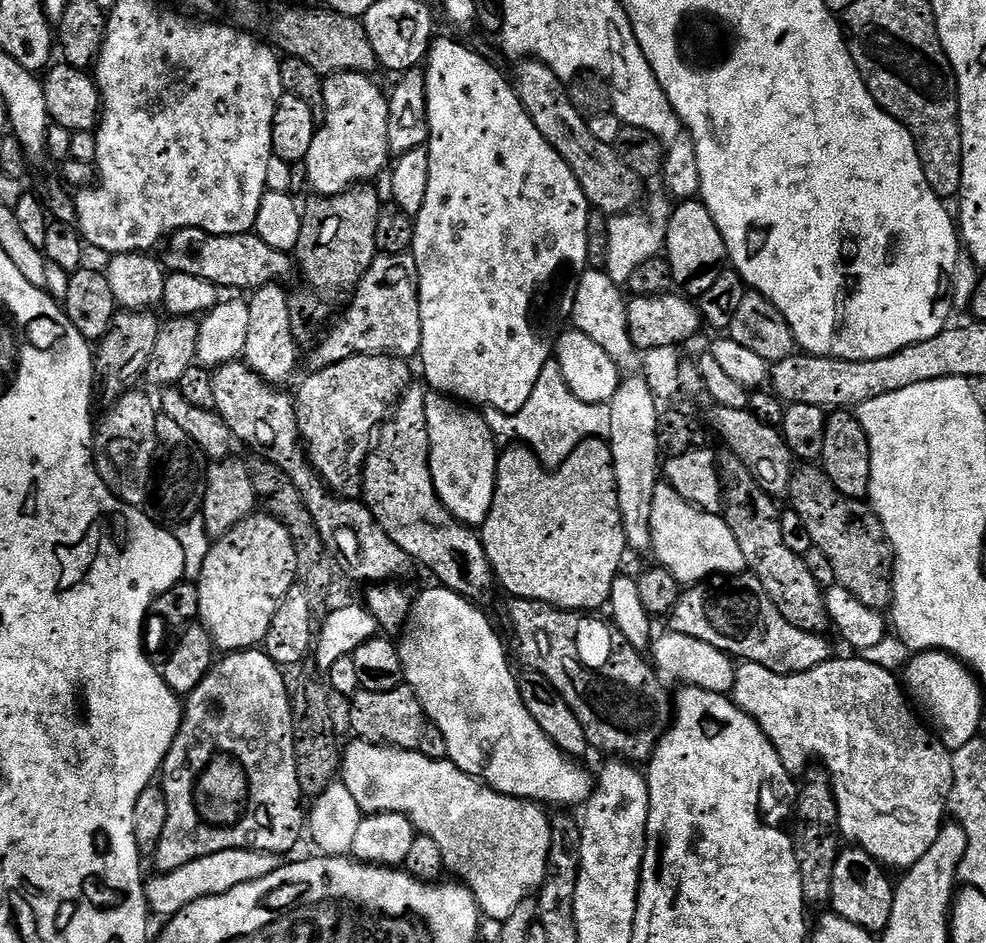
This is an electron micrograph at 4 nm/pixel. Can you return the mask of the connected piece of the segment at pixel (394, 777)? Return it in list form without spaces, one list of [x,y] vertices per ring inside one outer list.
[[[353,739],[353,744],[348,749],[344,748],[339,771],[342,773],[342,783],[346,790],[354,796],[361,811],[364,814],[375,814],[377,812],[397,812],[405,816],[421,836],[434,838],[438,846],[442,849],[445,869],[449,873],[453,872],[455,879],[464,887],[472,891],[476,898],[476,904],[485,917],[488,916],[495,922],[502,922],[510,918],[510,914],[523,900],[529,899],[544,884],[548,876],[548,855],[550,854],[550,842],[552,841],[552,828],[550,825],[549,813],[544,813],[545,809],[539,803],[531,800],[521,800],[515,796],[504,796],[500,792],[495,792],[493,788],[487,787],[483,780],[477,780],[475,776],[466,774],[451,760],[431,760],[423,756],[419,750],[409,750],[407,748],[394,748],[387,744],[373,744],[370,740]]]

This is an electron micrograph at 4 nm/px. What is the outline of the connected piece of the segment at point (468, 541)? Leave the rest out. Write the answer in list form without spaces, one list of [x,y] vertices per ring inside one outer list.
[[[416,387],[405,390],[400,403],[379,429],[374,447],[367,453],[362,500],[385,534],[417,565],[425,564],[443,587],[461,596],[477,598],[494,585],[492,563],[488,561],[484,541],[469,525],[460,523],[436,493],[428,465],[426,392],[423,387]]]

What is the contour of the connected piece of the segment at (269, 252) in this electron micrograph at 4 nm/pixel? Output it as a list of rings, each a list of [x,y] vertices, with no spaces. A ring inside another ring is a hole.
[[[183,228],[172,234],[168,250],[161,255],[162,266],[169,273],[186,273],[209,280],[217,289],[255,290],[270,283],[284,282],[294,272],[294,262],[286,252],[274,250],[254,232],[242,235],[210,235],[197,228]]]

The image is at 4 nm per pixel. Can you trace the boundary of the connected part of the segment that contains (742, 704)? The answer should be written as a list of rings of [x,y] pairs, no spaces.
[[[833,658],[827,660],[824,664],[820,664],[814,670],[785,674],[783,671],[772,672],[766,666],[744,662],[736,669],[736,682],[731,690],[731,695],[734,697],[736,705],[747,716],[752,717],[756,725],[767,734],[768,741],[776,747],[776,752],[788,772],[799,774],[801,771],[800,773],[803,773],[805,771],[804,760],[810,759],[811,756],[824,763],[820,764],[831,781],[833,796],[836,799],[838,832],[845,841],[848,839],[847,843],[849,845],[861,848],[888,870],[893,870],[892,868],[900,868],[899,870],[912,868],[914,862],[918,862],[918,858],[922,858],[922,854],[926,854],[926,850],[930,850],[930,846],[934,846],[941,828],[946,823],[946,813],[949,811],[948,799],[952,793],[952,783],[954,782],[952,752],[945,741],[937,738],[927,727],[924,729],[916,721],[916,716],[912,713],[911,706],[908,705],[907,698],[909,699],[909,697],[906,695],[901,681],[899,684],[882,665],[871,664],[868,660],[839,660],[839,658]]]

